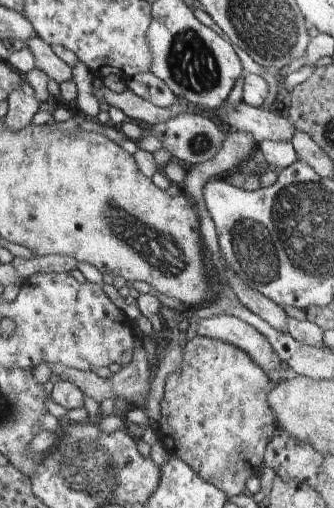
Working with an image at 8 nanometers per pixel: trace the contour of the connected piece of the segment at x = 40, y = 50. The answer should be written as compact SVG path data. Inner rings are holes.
M35 36L25 47L34 54L35 67L44 71L49 79L59 84L73 79L73 68L64 63L42 38Z

